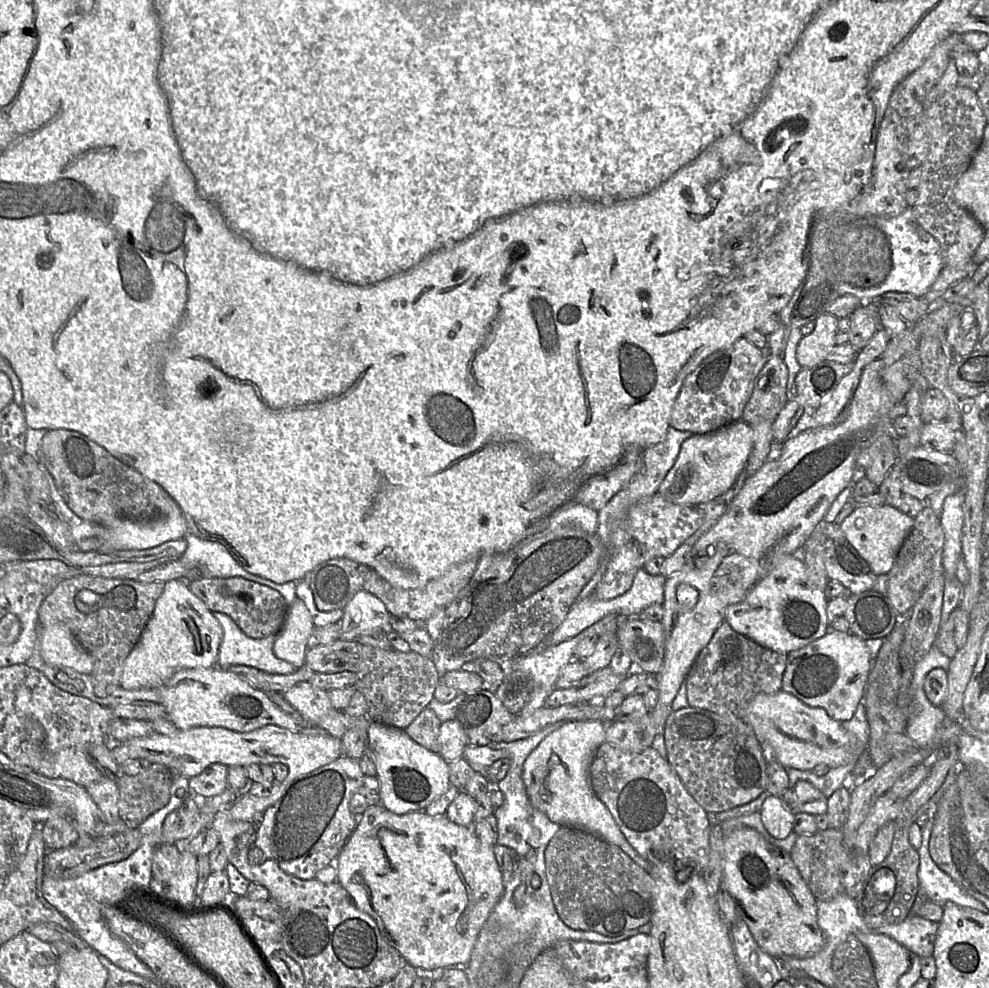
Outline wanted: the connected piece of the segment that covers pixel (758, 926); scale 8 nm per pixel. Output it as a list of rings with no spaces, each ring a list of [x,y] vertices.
[[[744,827],[725,835],[722,888],[735,902],[738,917],[769,956],[804,959],[814,956],[824,947],[816,898],[790,853],[771,844],[756,830]]]

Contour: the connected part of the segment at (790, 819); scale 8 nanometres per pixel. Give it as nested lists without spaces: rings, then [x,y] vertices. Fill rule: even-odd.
[[[769,796],[760,809],[765,830],[775,839],[785,839],[793,832],[795,815],[783,804],[780,797]]]

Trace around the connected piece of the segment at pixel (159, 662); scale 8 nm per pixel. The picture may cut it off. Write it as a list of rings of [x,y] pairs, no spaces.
[[[181,579],[168,580],[164,583],[164,589],[155,603],[153,613],[138,642],[124,662],[120,686],[126,690],[159,689],[180,670],[213,667],[217,663],[222,636],[219,622],[203,601],[191,592],[188,584]]]

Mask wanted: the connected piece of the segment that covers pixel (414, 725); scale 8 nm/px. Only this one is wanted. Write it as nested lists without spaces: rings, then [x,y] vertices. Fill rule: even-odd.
[[[426,707],[404,730],[416,743],[435,754],[440,754],[440,724],[434,711]]]

